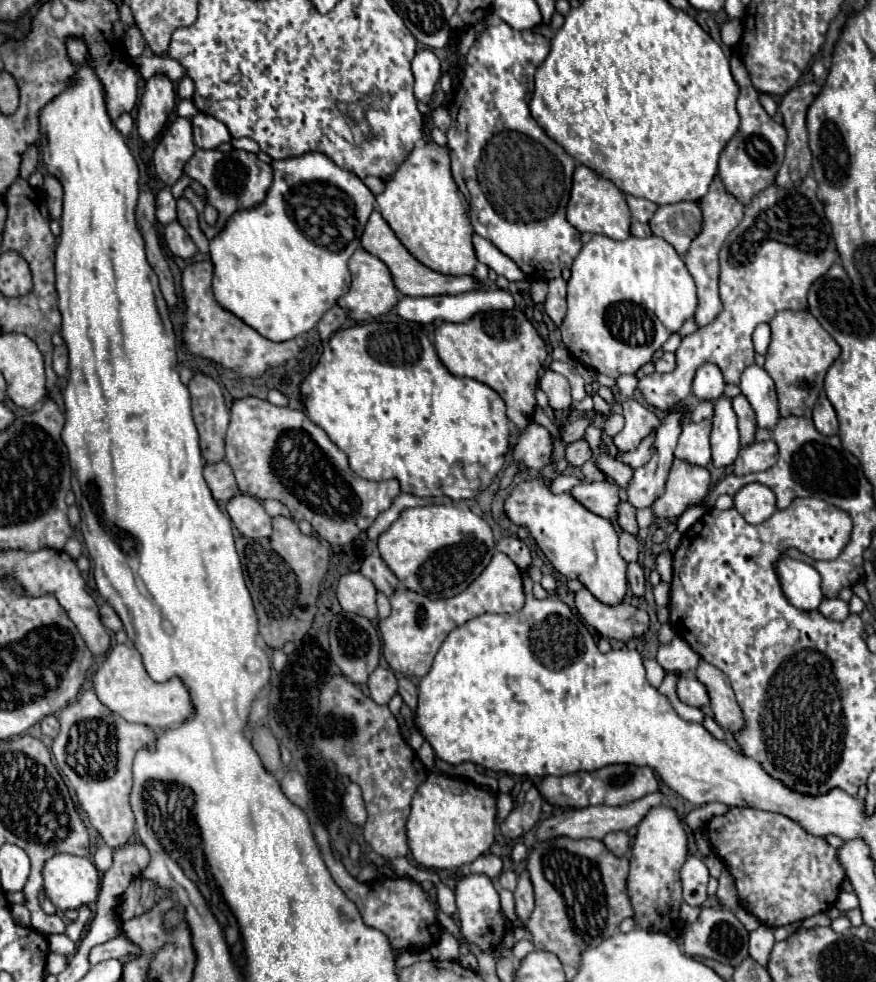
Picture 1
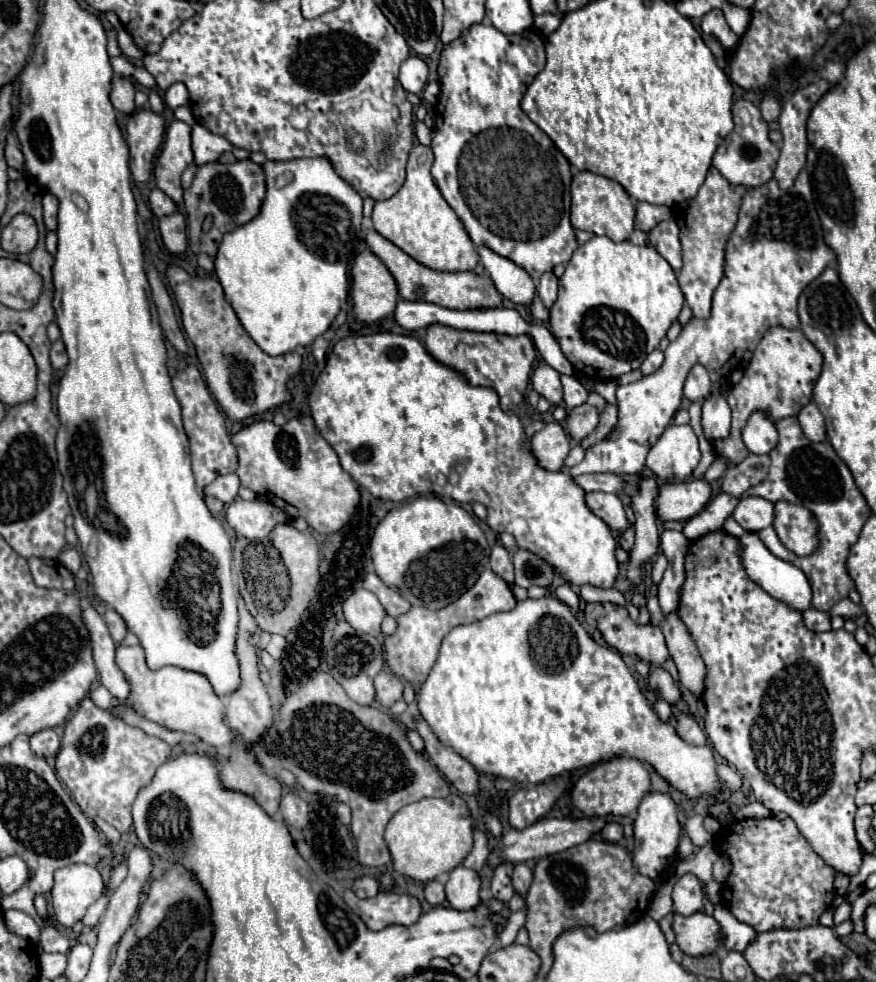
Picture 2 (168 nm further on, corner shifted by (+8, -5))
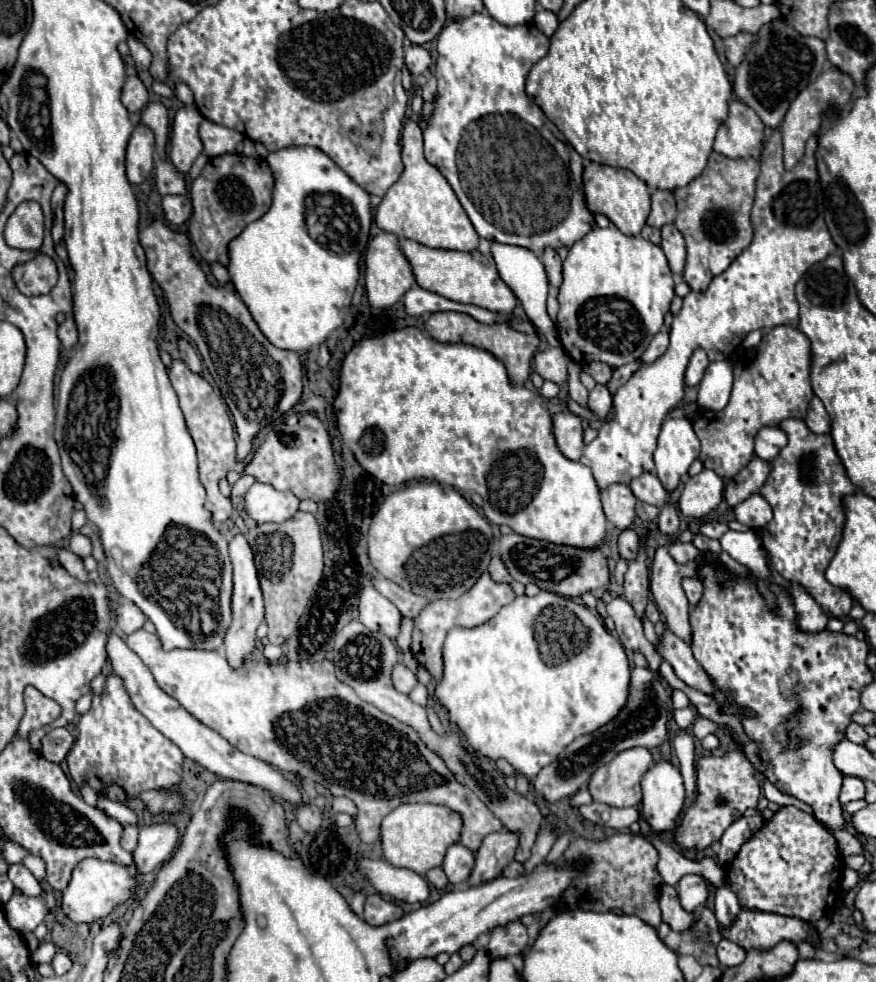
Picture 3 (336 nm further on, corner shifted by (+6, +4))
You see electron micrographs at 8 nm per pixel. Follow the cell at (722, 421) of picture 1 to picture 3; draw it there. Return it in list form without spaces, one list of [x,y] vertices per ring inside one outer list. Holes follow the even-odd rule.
[[[714,361],[708,365],[704,379],[698,387],[698,407],[708,411],[722,411],[728,405],[732,391],[732,365],[730,361]]]

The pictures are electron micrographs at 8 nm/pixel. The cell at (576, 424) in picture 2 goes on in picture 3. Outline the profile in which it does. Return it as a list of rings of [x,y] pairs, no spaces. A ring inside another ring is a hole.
[[[596,385],[588,397],[588,409],[596,415],[598,421],[606,421],[610,407],[612,407],[612,397],[610,397],[608,389],[604,385]]]

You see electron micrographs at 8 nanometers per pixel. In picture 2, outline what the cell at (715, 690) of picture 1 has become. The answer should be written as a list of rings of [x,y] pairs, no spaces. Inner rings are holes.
[[[672,610],[666,616],[662,624],[662,632],[666,636],[670,658],[678,668],[680,684],[698,696],[698,712],[700,716],[706,716],[706,708],[702,700],[706,666],[700,658],[700,652],[696,650],[696,644],[692,642],[692,636],[688,634],[688,628],[684,626],[684,622],[680,622],[680,616],[676,614],[676,610]]]

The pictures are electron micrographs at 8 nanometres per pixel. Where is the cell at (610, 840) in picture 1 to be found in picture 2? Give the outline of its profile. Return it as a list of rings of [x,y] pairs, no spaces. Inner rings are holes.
[[[606,822],[602,826],[602,830],[600,830],[600,836],[606,842],[618,842],[622,838],[622,824],[618,824],[618,822]]]

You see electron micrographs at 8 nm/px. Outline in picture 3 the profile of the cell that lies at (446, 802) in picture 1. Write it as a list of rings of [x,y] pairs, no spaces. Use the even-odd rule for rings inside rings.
[[[404,803],[390,811],[382,821],[382,851],[386,861],[394,867],[426,875],[426,871],[442,865],[446,849],[458,843],[460,831],[462,817],[456,811],[436,803]]]

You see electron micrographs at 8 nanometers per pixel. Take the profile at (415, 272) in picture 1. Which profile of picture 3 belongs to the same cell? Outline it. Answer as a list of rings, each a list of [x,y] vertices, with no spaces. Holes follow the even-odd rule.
[[[400,239],[400,249],[408,259],[416,283],[432,293],[438,293],[446,299],[458,303],[472,303],[496,313],[512,313],[516,307],[516,297],[508,289],[508,285],[500,279],[492,255],[476,253],[460,253],[460,251],[444,251],[444,249],[430,249],[410,239]]]

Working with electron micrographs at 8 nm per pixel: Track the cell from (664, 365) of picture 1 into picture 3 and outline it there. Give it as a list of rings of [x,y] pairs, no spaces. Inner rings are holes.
[[[660,331],[660,333],[652,339],[652,343],[648,345],[648,349],[642,353],[640,361],[642,361],[642,363],[652,363],[652,361],[656,361],[660,355],[664,355],[666,349],[668,349],[668,331]]]

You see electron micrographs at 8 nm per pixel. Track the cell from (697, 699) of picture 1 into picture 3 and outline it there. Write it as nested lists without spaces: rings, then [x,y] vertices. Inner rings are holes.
[[[622,597],[618,599],[612,599],[608,605],[606,605],[606,613],[614,619],[616,623],[616,633],[622,641],[622,645],[634,653],[642,653],[648,661],[648,669],[658,673],[660,669],[660,663],[662,663],[662,657],[656,653],[654,645],[644,637],[644,631],[642,631],[642,621],[636,617],[634,609],[630,603],[626,603]]]

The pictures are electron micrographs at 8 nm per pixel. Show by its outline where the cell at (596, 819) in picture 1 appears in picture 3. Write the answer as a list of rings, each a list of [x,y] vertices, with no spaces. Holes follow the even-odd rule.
[[[496,831],[486,835],[476,853],[476,865],[468,885],[478,885],[480,881],[492,881],[498,875],[502,875],[502,869],[514,861],[518,839],[520,835],[514,831]]]

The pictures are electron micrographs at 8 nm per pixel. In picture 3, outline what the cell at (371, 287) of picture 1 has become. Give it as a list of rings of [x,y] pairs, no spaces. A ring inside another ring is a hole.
[[[380,233],[374,239],[370,239],[364,255],[364,267],[366,267],[364,271],[366,297],[372,307],[392,307],[414,285],[412,269],[402,251],[398,249],[398,237],[392,233]]]

